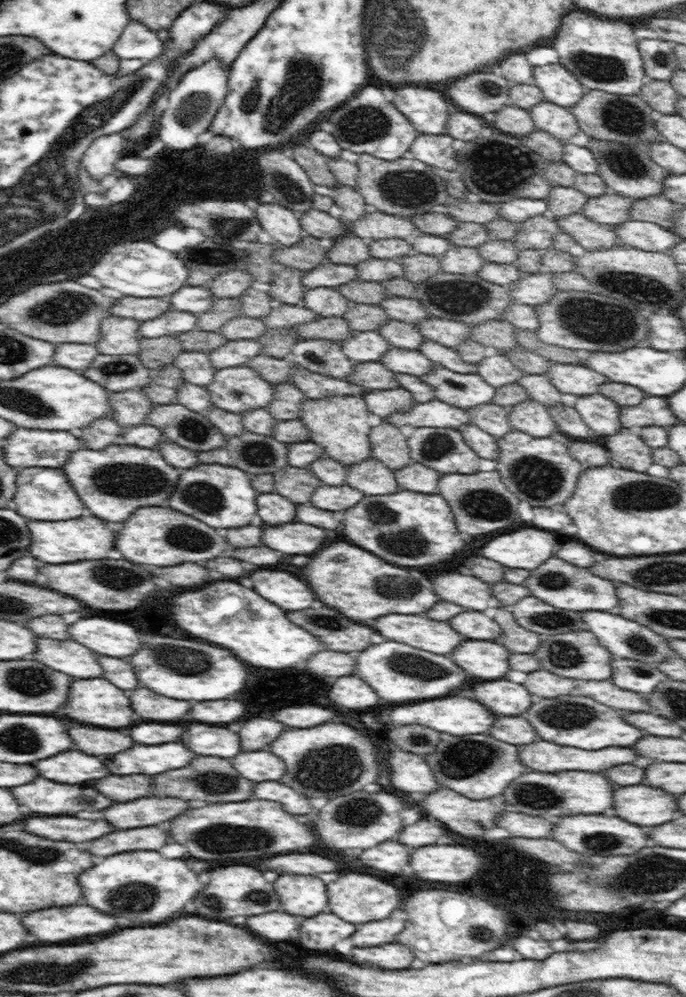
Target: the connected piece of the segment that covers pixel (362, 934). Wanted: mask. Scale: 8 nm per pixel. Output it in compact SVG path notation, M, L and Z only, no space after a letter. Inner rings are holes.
M384 919L368 924L357 925L356 931L350 936L354 948L360 946L382 946L396 940L396 934L404 930L404 922Z

